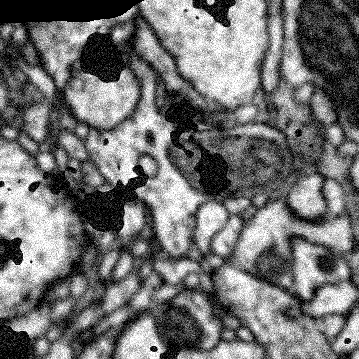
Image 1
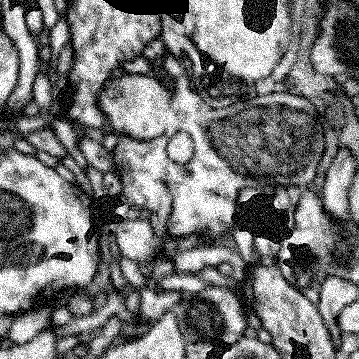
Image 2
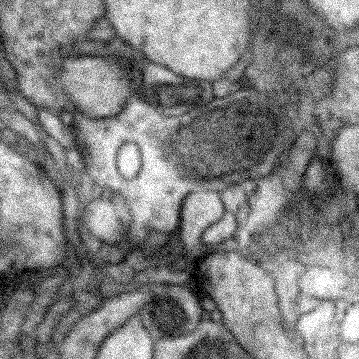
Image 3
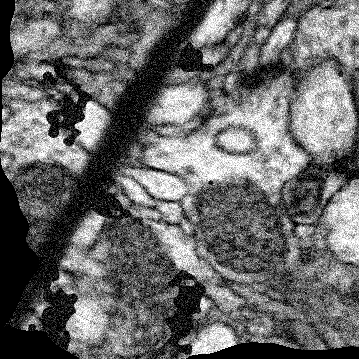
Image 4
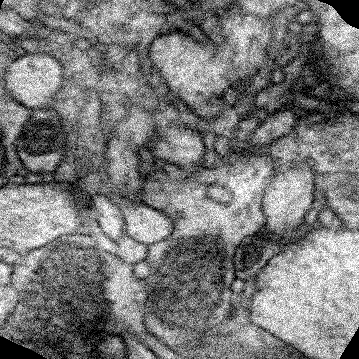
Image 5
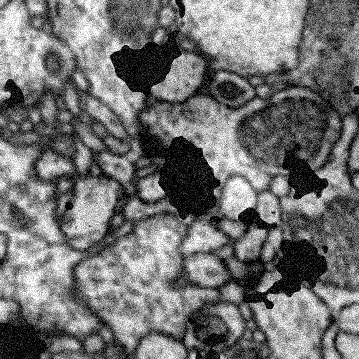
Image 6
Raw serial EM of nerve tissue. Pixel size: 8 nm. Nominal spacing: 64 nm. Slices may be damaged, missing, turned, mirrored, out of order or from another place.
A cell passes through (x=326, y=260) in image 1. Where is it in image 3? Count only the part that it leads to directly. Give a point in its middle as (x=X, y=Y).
(x=289, y=275)

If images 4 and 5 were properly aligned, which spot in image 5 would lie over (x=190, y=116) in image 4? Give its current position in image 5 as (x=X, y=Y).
(x=189, y=161)

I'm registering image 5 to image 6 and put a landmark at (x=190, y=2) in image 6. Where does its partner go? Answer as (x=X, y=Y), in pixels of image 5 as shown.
(x=337, y=252)

